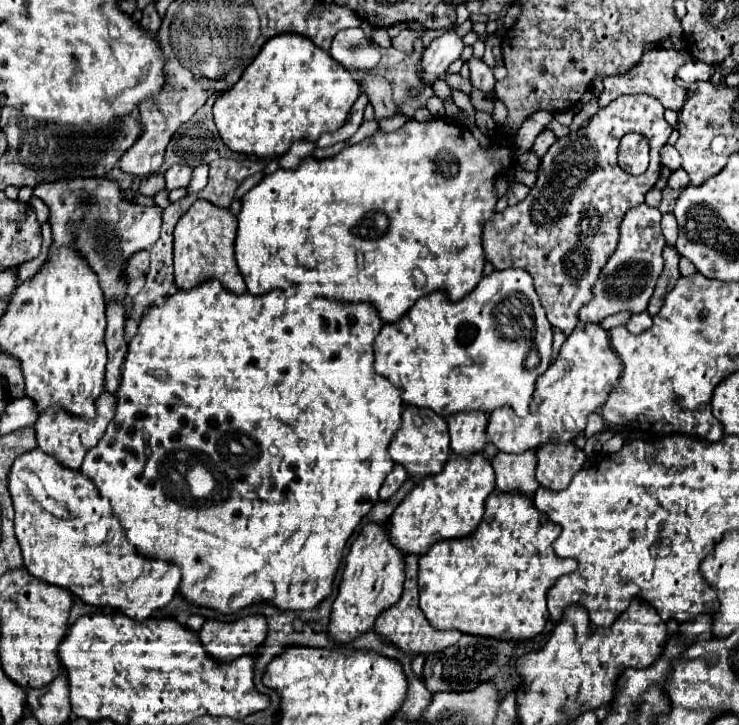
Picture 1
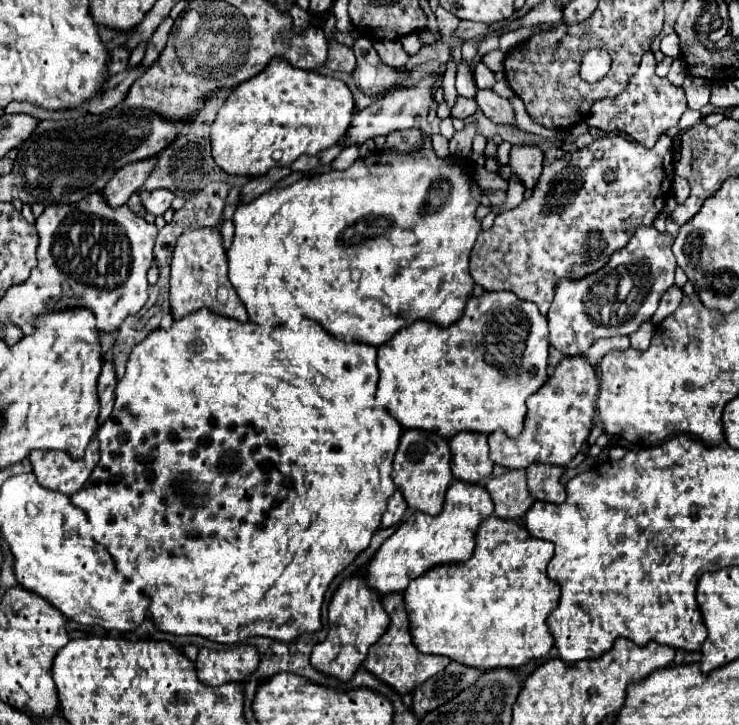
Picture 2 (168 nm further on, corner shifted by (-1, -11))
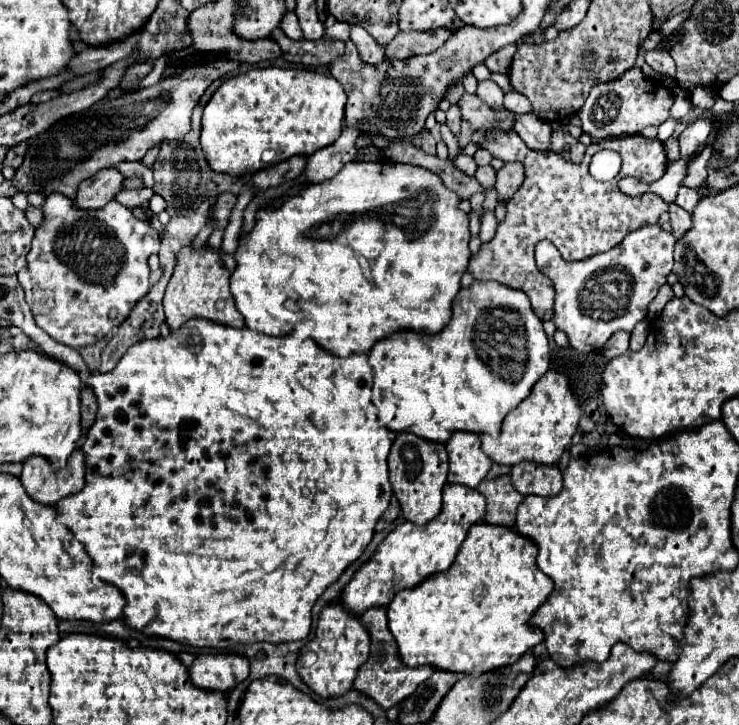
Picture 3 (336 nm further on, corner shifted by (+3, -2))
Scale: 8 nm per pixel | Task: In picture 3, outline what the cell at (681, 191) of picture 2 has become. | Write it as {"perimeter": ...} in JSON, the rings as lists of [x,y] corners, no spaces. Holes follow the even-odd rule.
{"perimeter":[[[684,186],[678,190],[676,204],[678,204],[680,208],[684,208],[686,212],[690,212],[690,214],[692,214],[694,206],[698,204],[698,200],[700,200],[700,194],[698,194],[696,190],[690,190],[690,188],[684,188]]]}

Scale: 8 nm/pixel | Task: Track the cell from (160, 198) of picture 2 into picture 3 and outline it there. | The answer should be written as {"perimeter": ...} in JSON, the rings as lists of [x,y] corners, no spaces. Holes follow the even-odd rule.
{"perimeter":[[[140,188],[140,190],[120,190],[120,192],[116,194],[114,200],[118,200],[118,202],[120,202],[122,206],[126,206],[126,208],[136,208],[136,206],[148,202],[148,200],[152,198],[152,194],[154,194],[154,190],[150,190],[150,188]]]}

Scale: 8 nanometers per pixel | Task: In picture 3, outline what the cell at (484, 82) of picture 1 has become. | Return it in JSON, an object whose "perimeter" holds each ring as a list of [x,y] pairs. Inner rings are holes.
{"perimeter":[[[526,114],[526,116],[516,116],[516,134],[524,140],[524,144],[530,150],[536,152],[552,152],[550,148],[550,124],[540,120],[534,114]]]}

